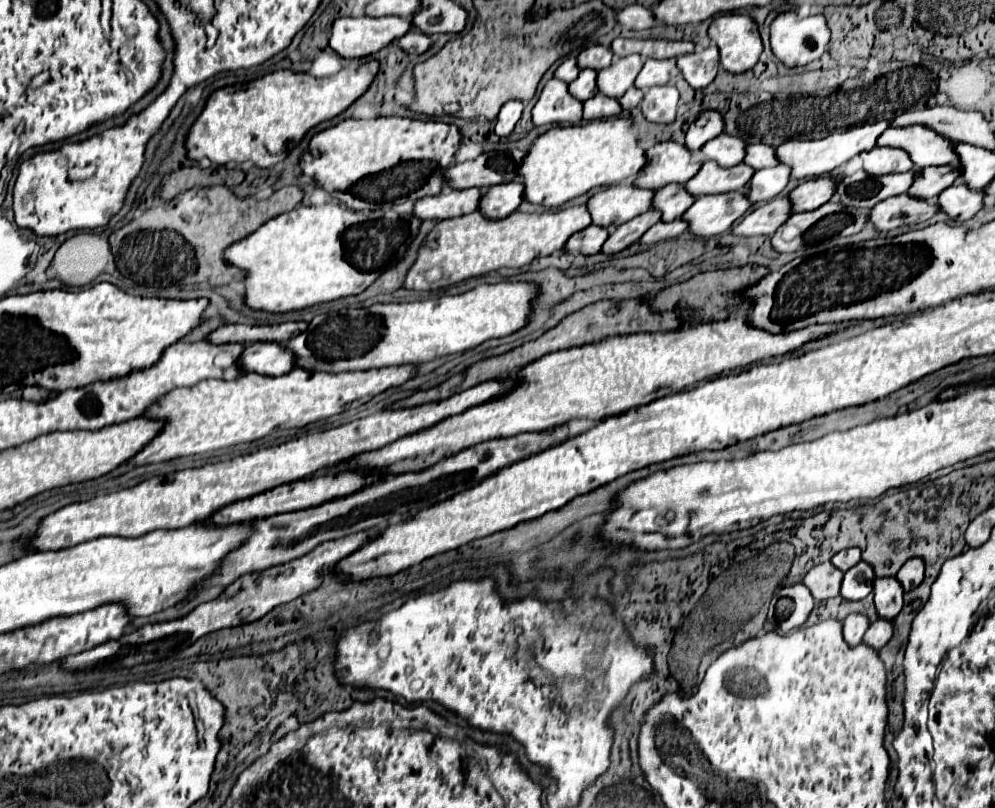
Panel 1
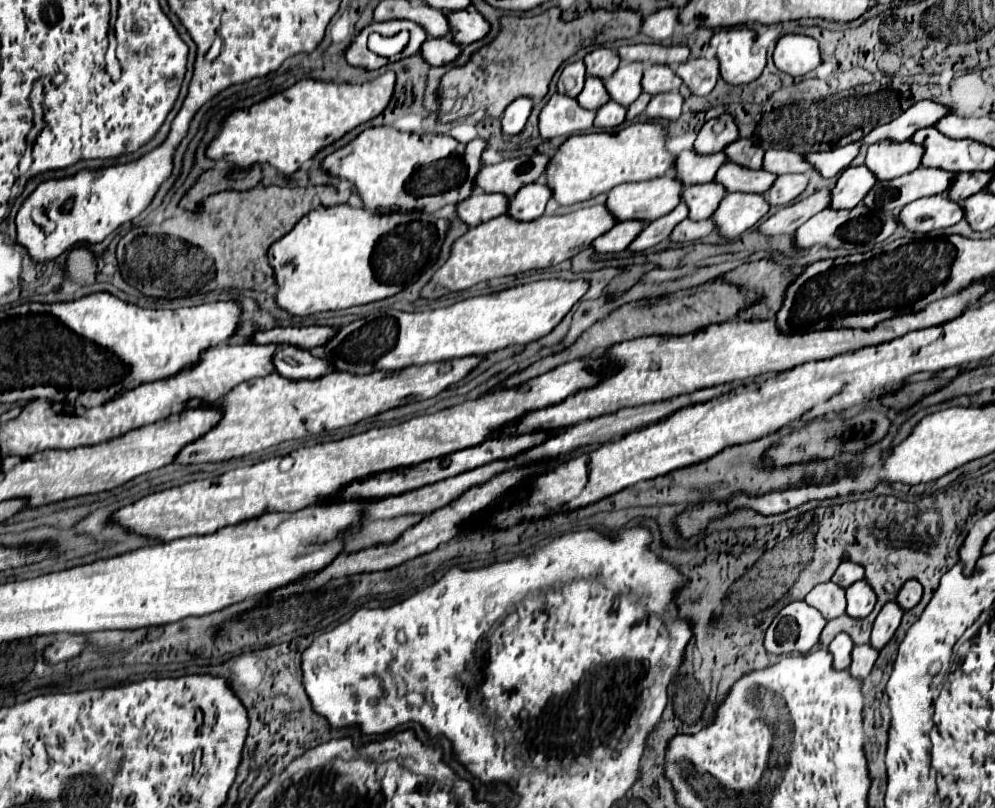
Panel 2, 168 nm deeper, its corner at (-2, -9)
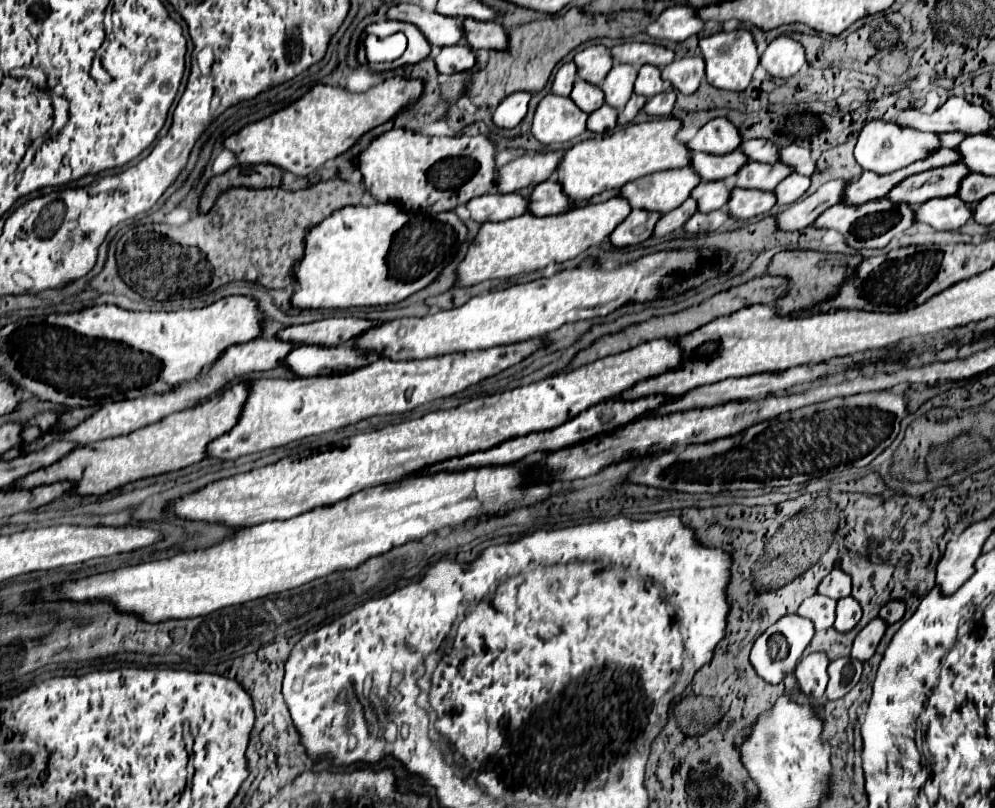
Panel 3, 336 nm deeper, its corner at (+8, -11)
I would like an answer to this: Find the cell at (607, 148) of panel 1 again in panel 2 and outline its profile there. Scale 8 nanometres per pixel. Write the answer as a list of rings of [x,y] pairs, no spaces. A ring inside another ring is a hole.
[[[643,122],[631,124],[619,132],[597,132],[597,134],[575,134],[559,148],[551,158],[545,176],[553,190],[553,198],[563,204],[585,202],[597,194],[609,192],[623,182],[641,182],[667,174],[675,168],[675,156],[665,148],[665,132],[661,124]]]

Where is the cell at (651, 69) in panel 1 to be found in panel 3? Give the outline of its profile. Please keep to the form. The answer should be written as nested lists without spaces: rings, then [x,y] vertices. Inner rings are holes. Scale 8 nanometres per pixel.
[[[643,66],[639,70],[639,76],[635,80],[635,94],[651,98],[651,96],[661,94],[665,90],[667,90],[667,82],[661,78],[659,68],[655,68],[655,66]]]

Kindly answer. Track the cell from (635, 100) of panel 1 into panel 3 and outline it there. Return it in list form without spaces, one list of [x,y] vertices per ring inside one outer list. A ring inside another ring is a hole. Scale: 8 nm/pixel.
[[[633,94],[631,96],[631,100],[625,104],[625,108],[619,112],[619,124],[629,124],[635,116],[637,116],[637,112],[643,108],[643,104],[647,102],[647,98],[645,96],[637,96],[637,94]]]

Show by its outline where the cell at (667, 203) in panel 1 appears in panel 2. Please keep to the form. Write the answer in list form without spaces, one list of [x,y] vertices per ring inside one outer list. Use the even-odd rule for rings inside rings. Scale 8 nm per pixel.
[[[717,182],[687,184],[683,188],[683,202],[689,206],[689,218],[691,220],[711,218],[725,194],[727,194],[725,188]]]

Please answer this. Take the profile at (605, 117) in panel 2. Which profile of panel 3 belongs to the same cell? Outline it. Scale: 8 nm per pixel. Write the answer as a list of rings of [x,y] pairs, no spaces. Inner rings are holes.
[[[603,104],[599,110],[591,112],[589,114],[589,120],[587,120],[587,130],[591,132],[597,132],[597,134],[605,134],[609,130],[613,130],[617,126],[617,110]]]

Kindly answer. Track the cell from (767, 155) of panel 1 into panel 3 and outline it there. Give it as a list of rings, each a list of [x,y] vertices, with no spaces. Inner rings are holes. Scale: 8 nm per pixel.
[[[795,144],[785,146],[783,150],[779,150],[779,162],[791,166],[797,174],[803,174],[803,176],[811,176],[813,174],[811,152],[805,150],[805,148],[799,148]]]

